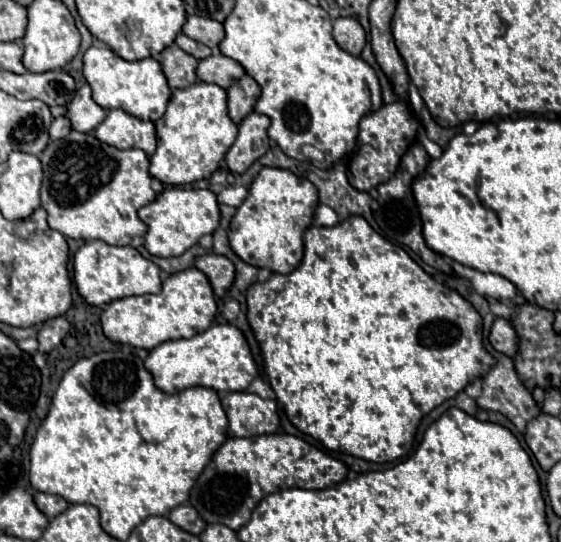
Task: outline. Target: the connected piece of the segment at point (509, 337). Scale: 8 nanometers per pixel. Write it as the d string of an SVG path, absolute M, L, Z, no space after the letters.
M497 318L493 322L489 340L495 350L507 356L515 356L515 352L519 352L519 338L515 336L515 328L511 328L511 322L505 318Z

